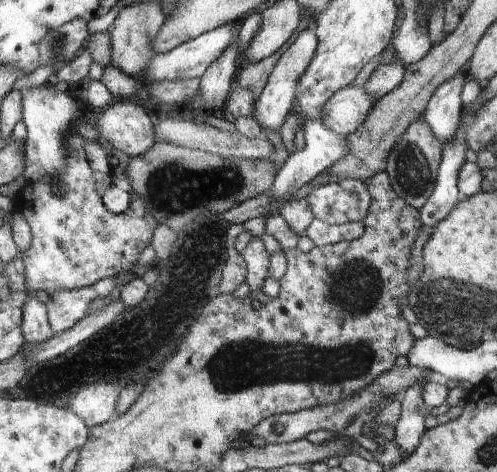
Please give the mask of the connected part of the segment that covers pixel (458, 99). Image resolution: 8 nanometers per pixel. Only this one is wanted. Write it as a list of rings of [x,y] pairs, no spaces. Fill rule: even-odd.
[[[458,72],[450,80],[441,84],[428,101],[424,122],[428,124],[434,138],[443,146],[454,140],[463,116],[462,90],[466,84],[466,74]]]

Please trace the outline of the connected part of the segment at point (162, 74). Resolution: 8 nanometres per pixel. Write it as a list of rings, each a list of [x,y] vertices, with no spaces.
[[[240,23],[223,25],[215,30],[203,33],[182,45],[176,46],[169,52],[156,52],[154,62],[151,64],[151,71],[148,71],[145,76],[146,80],[150,82],[162,80],[173,82],[178,79],[200,79],[208,69],[208,66],[214,60],[217,60],[230,44],[238,41],[239,27]]]

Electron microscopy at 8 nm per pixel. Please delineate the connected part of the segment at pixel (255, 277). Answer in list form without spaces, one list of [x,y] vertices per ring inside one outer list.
[[[252,236],[241,256],[247,269],[245,281],[252,294],[259,296],[264,282],[267,280],[267,269],[271,255],[266,251],[262,238]]]

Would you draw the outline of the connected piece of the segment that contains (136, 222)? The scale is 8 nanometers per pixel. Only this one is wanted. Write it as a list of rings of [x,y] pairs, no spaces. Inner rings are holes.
[[[84,124],[76,128],[76,132],[68,138],[65,144],[67,148],[65,174],[49,175],[38,183],[27,183],[24,191],[15,200],[16,210],[19,209],[24,215],[24,220],[28,223],[29,230],[32,231],[33,242],[30,248],[21,252],[19,256],[26,267],[25,286],[34,292],[46,290],[50,294],[61,289],[87,288],[93,286],[94,282],[98,282],[100,278],[119,278],[121,275],[129,275],[135,268],[141,253],[151,243],[158,222],[138,196],[132,196],[125,212],[112,213],[104,205],[100,192],[97,192],[97,188],[100,188],[100,184],[96,184],[98,174],[91,170],[87,155],[84,154],[84,144],[95,141],[102,144],[102,147],[110,148],[108,142],[103,141],[102,138],[96,126]],[[60,183],[64,186],[62,196],[59,193],[54,194],[55,185]]]

